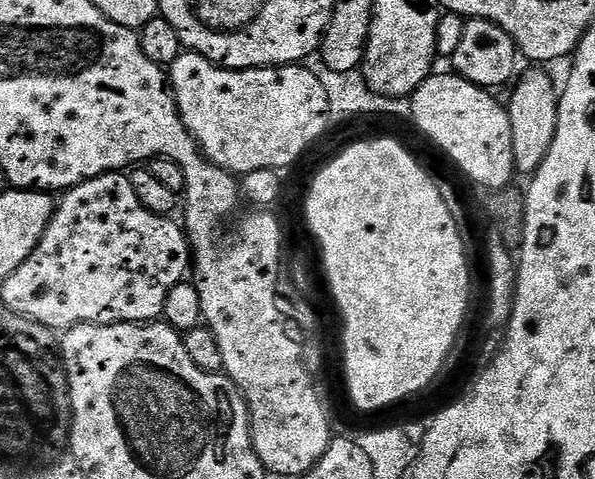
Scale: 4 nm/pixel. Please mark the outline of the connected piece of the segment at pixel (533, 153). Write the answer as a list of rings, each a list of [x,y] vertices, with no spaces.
[[[532,66],[529,68],[532,69],[524,77],[521,75],[515,81],[514,87],[511,89],[511,91],[513,90],[512,97],[506,100],[510,130],[512,131],[512,145],[514,146],[514,162],[517,173],[520,174],[523,172],[534,174],[542,166],[542,162],[554,142],[554,134],[558,126],[558,110],[560,109],[558,84],[555,84],[540,69],[543,67]]]

